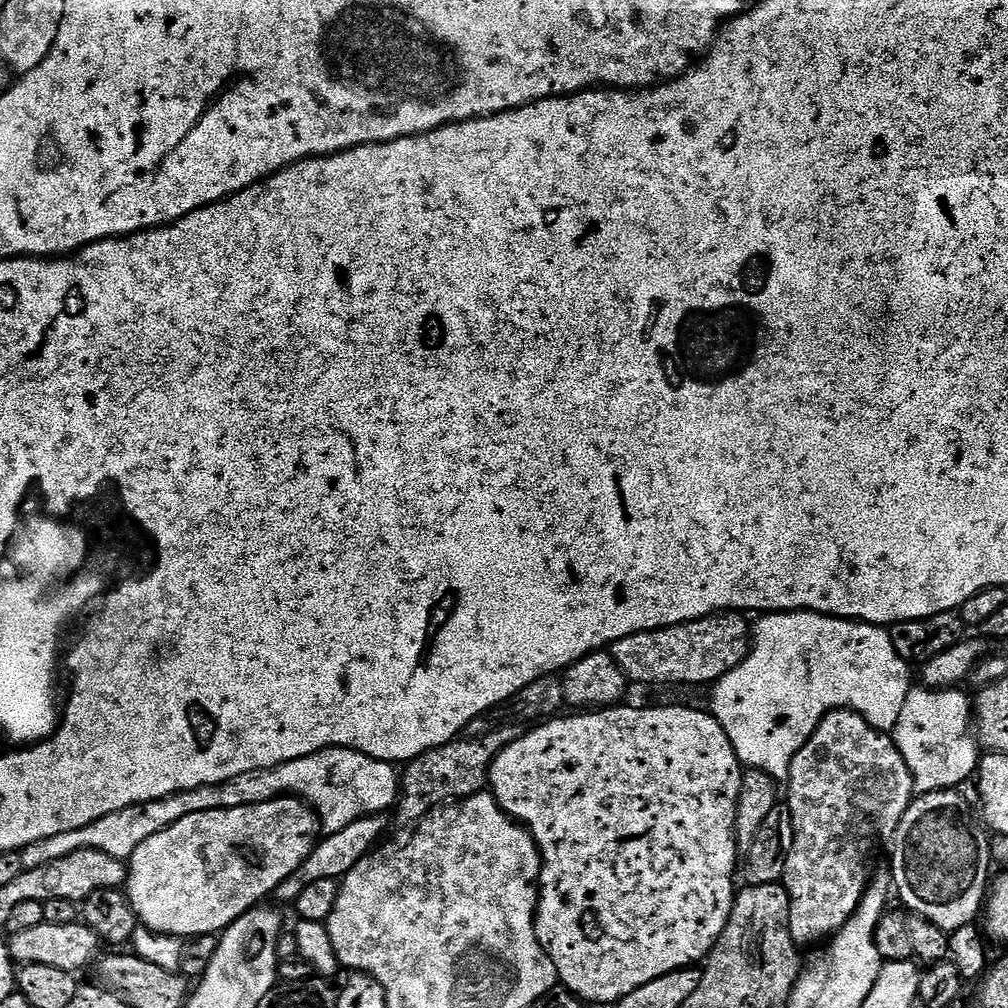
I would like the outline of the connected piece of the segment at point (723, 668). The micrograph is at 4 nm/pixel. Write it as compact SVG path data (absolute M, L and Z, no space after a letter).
M735 610L704 616L701 620L691 620L685 624L675 624L669 628L656 628L652 632L639 632L627 636L611 645L610 651L629 681L669 680L672 684L711 685L727 674L731 668L744 660L750 647L750 624Z

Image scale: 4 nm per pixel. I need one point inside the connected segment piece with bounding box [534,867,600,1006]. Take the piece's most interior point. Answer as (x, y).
(562, 942)

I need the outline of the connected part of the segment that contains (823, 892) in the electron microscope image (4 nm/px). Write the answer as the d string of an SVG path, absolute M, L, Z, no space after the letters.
M827 712L786 769L786 816L790 830L792 826L792 845L790 842L786 848L782 883L789 894L789 930L797 945L804 946L823 936L831 937L855 914L869 883L870 869L874 864L872 851L876 848L876 839L880 840L882 836L880 827L884 820L892 822L905 815L909 811L908 803L909 806L913 803L914 785L910 770L902 774L887 751L876 745L875 739L880 731L870 727L858 712Z

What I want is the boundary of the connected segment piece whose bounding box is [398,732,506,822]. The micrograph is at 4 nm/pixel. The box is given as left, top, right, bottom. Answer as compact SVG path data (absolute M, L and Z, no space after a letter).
M488 732L485 736L472 736L469 740L457 738L447 744L432 748L421 756L407 761L405 772L398 784L398 809L404 820L419 822L433 808L475 796L485 787L490 776L492 761L505 746L506 737L500 732Z

